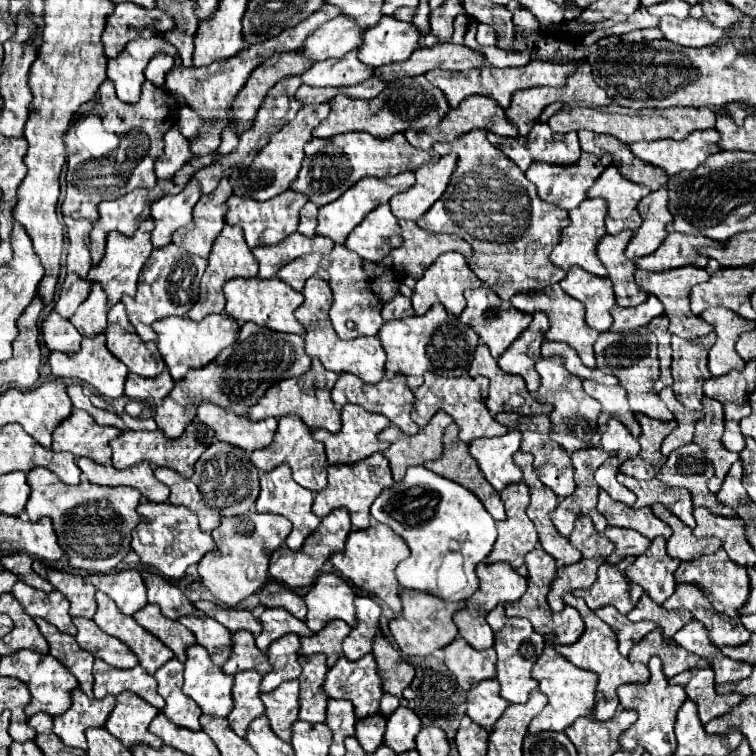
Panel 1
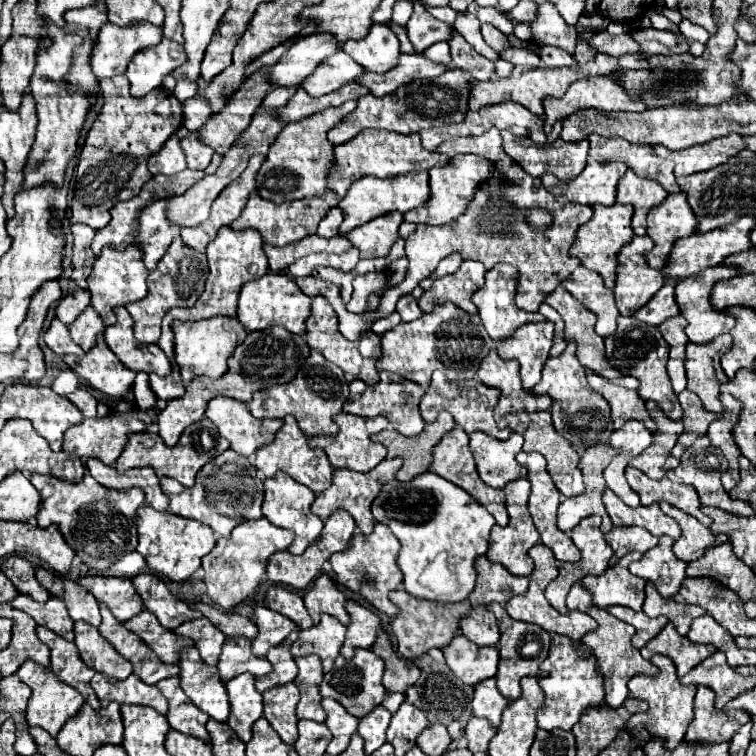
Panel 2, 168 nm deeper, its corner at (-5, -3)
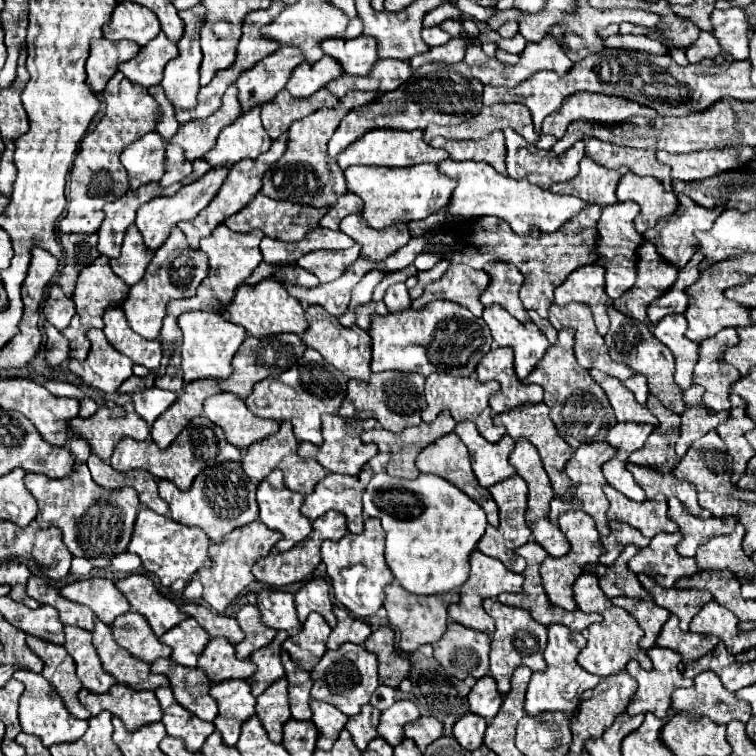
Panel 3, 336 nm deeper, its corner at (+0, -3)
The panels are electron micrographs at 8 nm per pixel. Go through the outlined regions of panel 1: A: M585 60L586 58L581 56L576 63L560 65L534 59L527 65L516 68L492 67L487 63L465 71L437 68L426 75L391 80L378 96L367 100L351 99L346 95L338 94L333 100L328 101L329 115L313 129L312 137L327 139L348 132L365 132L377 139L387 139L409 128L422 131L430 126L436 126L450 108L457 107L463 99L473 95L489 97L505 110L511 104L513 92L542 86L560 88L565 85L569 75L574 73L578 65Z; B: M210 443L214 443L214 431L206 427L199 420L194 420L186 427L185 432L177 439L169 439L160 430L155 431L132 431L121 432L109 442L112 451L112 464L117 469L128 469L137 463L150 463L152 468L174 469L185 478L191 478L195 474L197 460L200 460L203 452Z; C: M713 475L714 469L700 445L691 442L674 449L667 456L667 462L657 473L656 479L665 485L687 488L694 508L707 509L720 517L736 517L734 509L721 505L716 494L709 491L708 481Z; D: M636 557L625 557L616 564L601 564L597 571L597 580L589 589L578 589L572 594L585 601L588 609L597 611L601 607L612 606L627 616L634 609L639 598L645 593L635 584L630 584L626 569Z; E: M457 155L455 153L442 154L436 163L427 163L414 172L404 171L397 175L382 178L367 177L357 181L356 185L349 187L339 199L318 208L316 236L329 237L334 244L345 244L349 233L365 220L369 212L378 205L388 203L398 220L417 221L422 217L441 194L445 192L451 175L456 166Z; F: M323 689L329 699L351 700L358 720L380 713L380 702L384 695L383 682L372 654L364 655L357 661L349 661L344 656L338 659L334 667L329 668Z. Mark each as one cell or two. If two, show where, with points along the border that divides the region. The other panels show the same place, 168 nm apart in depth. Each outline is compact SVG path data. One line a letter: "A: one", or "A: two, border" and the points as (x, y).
A: two, border (424, 75), (444, 94), (445, 100), (450, 107)
B: one
C: one
D: one
E: two, border (414, 172), (413, 183), (406, 189), (397, 192), (388, 202)
F: one

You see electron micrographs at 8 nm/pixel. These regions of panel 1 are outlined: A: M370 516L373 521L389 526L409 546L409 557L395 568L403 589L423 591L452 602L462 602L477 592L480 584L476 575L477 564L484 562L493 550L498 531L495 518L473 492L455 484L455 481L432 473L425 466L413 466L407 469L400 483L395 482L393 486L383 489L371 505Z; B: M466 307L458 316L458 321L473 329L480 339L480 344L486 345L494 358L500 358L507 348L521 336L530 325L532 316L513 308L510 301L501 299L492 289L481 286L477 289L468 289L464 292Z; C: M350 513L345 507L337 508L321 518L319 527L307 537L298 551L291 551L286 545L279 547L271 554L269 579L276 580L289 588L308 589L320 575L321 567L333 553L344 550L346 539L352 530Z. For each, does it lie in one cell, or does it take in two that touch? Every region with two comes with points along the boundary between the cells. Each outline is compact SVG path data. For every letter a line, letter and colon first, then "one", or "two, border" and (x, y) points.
A: one
B: one
C: one

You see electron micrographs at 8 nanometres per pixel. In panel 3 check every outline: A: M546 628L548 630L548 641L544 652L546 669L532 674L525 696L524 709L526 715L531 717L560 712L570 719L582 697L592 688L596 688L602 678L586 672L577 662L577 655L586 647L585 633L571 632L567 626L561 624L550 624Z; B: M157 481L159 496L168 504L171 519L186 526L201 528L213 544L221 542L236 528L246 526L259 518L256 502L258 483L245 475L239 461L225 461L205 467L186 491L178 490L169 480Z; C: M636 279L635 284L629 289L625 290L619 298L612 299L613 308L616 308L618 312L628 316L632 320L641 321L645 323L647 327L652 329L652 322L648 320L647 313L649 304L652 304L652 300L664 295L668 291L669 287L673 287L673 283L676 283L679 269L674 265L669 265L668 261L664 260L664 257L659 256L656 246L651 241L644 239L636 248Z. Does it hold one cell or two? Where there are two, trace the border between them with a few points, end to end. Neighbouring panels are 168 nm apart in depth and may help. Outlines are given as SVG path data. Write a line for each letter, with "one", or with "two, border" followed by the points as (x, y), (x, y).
A: one
B: one
C: one

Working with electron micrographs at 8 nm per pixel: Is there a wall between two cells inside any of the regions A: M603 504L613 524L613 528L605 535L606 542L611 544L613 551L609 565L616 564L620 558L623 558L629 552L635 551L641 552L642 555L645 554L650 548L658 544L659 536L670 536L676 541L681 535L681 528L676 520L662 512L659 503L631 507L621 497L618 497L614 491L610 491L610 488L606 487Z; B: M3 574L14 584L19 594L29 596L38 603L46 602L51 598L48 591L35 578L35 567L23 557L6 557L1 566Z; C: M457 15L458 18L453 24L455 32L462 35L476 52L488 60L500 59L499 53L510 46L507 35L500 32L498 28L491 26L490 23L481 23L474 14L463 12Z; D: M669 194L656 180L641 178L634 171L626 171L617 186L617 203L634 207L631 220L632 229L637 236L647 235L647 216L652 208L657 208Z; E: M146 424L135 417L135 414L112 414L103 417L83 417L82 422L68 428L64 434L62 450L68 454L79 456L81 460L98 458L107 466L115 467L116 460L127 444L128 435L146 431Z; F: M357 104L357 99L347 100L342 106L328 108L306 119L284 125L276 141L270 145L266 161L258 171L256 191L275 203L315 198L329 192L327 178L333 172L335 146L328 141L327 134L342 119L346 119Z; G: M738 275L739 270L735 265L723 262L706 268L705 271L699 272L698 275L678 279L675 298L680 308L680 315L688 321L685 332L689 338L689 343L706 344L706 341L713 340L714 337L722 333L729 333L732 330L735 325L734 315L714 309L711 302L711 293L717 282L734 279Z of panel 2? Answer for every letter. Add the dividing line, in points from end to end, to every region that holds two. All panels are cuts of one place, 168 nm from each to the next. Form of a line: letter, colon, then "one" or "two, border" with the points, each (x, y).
A: two, border (613, 526), (640, 525), (658, 537)
B: one
C: two, border (481, 23), (481, 36), (498, 53)
D: one
E: one
F: one
G: one

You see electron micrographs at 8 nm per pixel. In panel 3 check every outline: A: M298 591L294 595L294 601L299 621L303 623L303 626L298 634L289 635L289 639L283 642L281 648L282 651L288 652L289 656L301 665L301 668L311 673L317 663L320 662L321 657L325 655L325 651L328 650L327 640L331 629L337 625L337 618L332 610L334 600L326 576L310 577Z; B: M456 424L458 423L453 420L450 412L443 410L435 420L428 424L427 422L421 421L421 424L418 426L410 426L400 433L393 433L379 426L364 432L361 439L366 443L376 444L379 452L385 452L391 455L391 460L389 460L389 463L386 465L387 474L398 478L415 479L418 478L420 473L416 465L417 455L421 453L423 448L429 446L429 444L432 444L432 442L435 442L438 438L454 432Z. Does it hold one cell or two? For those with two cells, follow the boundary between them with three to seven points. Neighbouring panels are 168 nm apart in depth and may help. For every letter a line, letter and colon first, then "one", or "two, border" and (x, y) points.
A: two, border (303, 623), (312, 612), (317, 612), (331, 628)
B: one

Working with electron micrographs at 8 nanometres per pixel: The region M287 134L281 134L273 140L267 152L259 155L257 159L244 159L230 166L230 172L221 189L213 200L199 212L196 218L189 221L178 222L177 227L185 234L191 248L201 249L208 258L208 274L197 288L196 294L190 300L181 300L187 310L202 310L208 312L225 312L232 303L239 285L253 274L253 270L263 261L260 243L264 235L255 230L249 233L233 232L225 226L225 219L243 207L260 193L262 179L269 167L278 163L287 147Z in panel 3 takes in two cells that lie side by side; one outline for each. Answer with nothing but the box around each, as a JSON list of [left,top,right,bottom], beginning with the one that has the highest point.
[[177,134,287,249],[180,224,264,312]]

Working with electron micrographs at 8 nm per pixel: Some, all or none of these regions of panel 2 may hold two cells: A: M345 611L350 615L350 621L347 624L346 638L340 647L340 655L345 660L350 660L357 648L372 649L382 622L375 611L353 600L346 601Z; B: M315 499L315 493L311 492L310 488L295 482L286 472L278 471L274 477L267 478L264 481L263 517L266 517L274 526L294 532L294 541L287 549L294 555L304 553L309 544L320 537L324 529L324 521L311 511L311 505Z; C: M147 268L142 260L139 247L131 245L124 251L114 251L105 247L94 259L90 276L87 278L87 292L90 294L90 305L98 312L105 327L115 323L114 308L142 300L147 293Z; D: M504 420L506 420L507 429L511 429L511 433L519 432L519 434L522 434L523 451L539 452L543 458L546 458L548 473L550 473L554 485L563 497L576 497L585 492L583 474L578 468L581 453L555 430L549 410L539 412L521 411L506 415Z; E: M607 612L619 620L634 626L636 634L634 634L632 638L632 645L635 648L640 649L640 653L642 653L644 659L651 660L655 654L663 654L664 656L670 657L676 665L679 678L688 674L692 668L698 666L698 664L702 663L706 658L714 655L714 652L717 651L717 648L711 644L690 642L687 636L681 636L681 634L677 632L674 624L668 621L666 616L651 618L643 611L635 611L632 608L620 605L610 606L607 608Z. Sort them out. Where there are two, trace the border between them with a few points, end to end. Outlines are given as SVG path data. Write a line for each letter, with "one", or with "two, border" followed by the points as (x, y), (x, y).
A: one
B: one
C: one
D: one
E: two, border (668, 621), (655, 635), (641, 649)

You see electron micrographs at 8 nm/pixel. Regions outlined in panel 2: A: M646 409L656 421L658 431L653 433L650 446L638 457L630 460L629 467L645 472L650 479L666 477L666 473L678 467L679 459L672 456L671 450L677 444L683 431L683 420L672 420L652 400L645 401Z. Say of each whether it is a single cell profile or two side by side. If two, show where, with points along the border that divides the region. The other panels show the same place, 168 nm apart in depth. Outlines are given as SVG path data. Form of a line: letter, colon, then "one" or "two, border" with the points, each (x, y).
A: one

